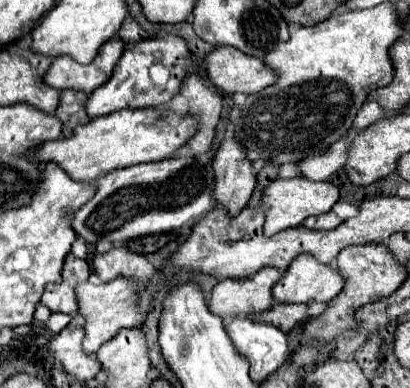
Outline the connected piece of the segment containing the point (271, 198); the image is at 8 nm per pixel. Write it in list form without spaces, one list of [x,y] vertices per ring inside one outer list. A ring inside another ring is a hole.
[[[292,177],[292,179],[272,181],[264,189],[264,197],[262,197],[262,205],[264,205],[264,213],[266,213],[264,235],[276,235],[278,231],[298,227],[310,215],[328,213],[334,207],[334,203],[338,201],[338,197],[340,197],[338,187],[334,187],[328,181],[318,183],[318,181],[312,181],[312,179],[306,179],[306,177]]]

